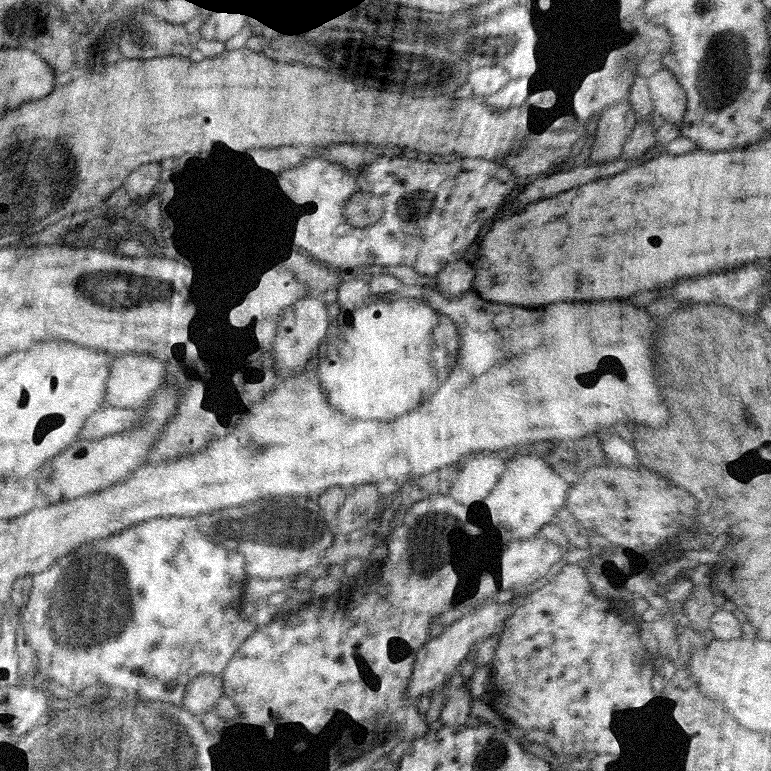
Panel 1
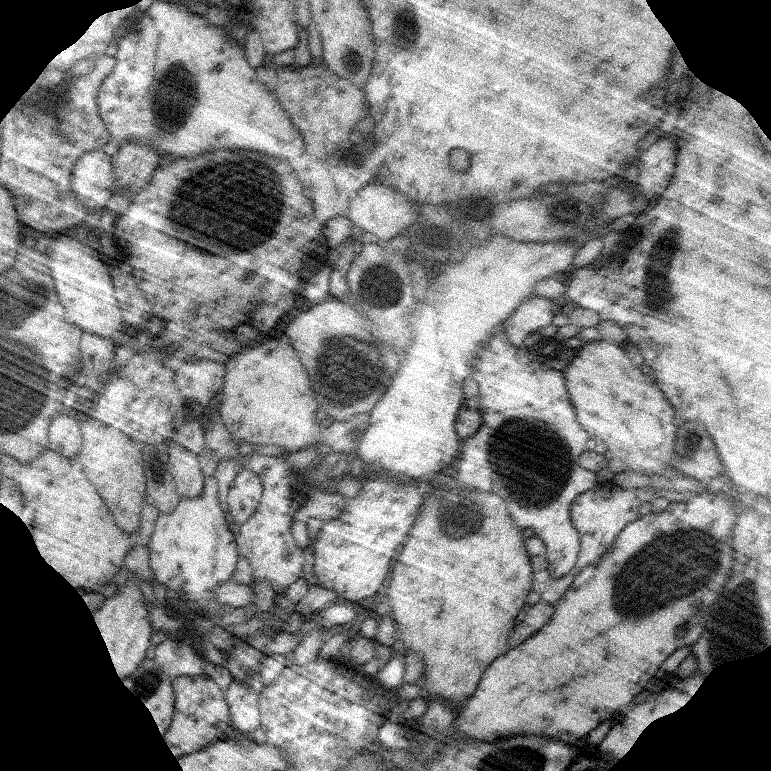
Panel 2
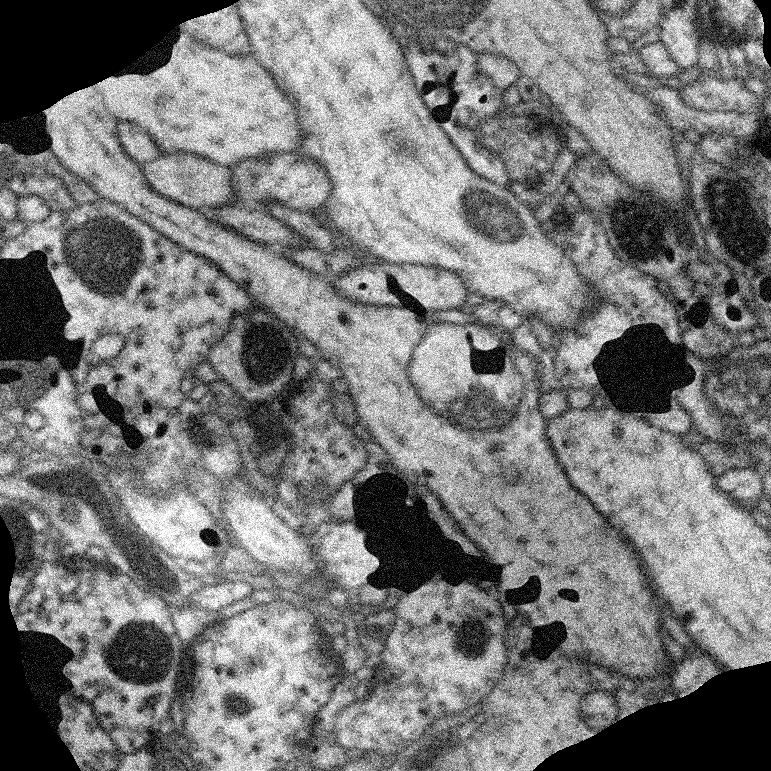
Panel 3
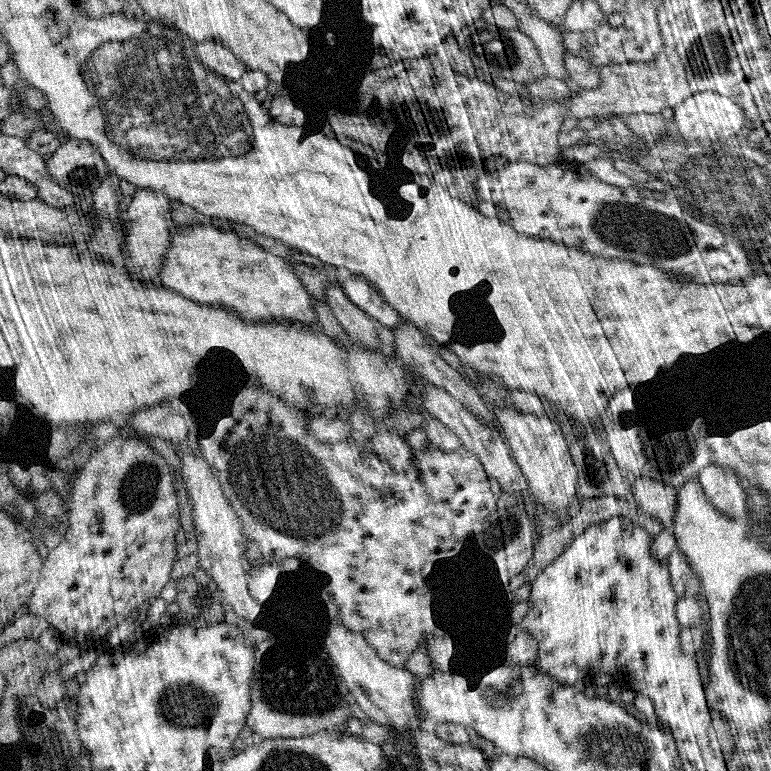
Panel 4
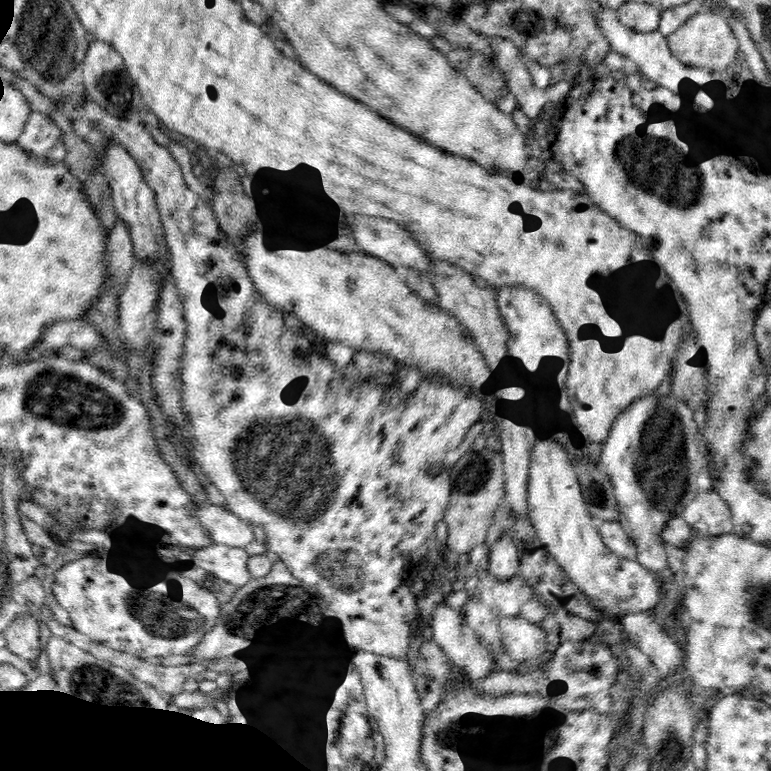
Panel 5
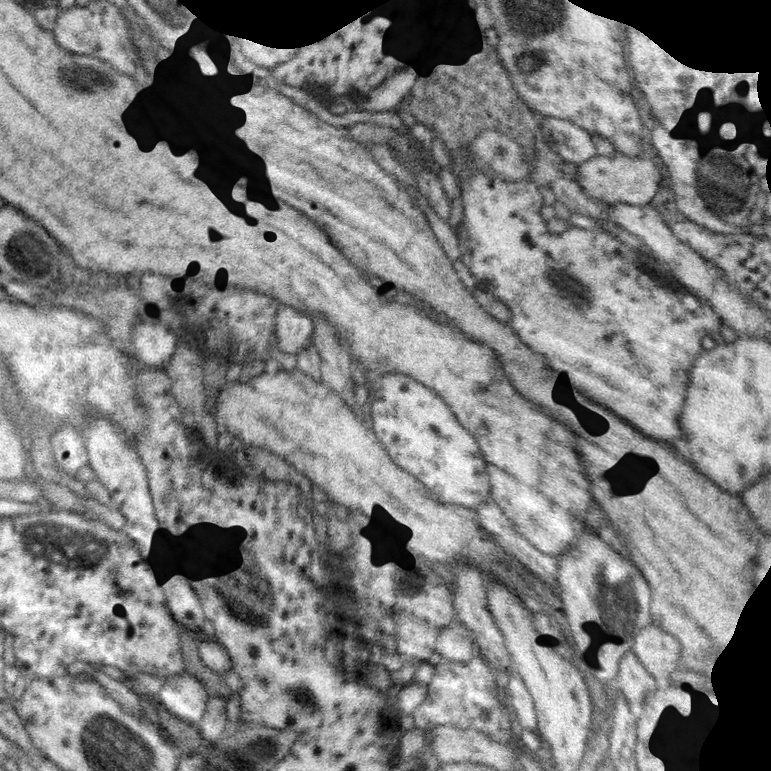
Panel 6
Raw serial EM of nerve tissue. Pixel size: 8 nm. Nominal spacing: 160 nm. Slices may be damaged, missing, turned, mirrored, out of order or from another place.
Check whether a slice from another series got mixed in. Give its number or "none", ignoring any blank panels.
2

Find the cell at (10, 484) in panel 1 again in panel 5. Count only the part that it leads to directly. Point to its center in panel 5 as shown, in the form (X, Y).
(708, 515)

